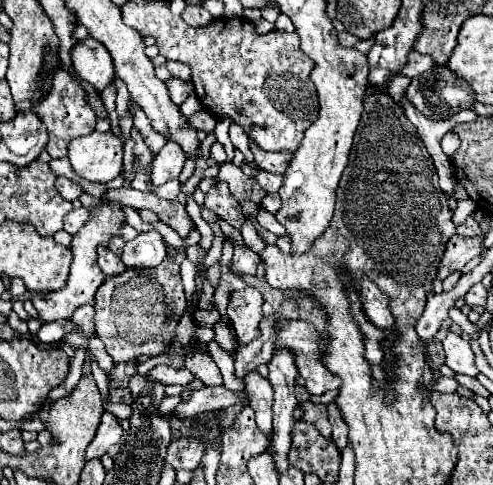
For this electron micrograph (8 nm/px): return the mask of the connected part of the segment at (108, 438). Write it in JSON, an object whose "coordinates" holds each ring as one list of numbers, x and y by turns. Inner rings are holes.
{"coordinates":[[106,411,106,413,102,415,102,423,100,423,100,427,98,427,98,431,96,431,94,441,92,441,90,447,86,449,86,459,94,459,94,457,100,459,104,453,108,453,108,449,110,449,112,445,116,445,116,443,120,441,122,435,124,435,124,431,122,431,118,419,116,419,112,413]]}

